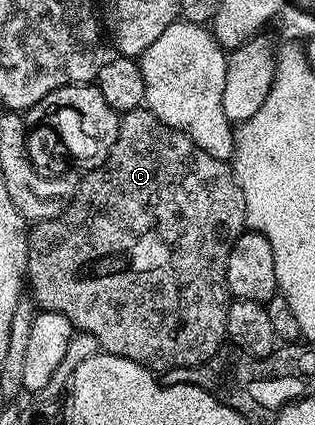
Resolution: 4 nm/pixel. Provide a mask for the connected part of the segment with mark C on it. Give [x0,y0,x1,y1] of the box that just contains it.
[26,108,247,372]

